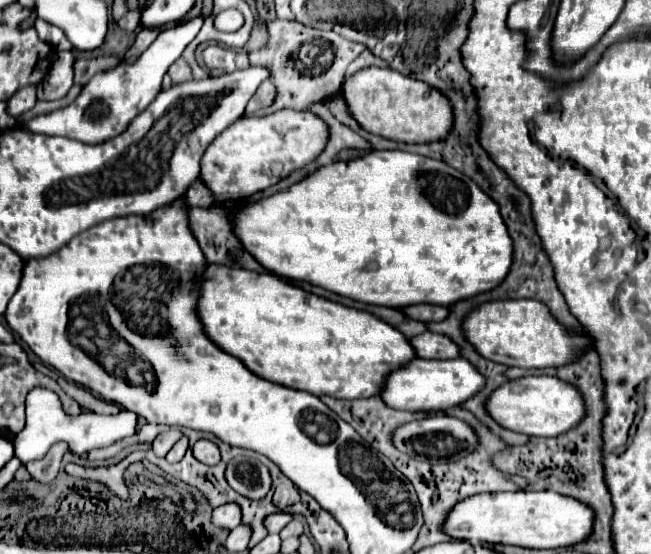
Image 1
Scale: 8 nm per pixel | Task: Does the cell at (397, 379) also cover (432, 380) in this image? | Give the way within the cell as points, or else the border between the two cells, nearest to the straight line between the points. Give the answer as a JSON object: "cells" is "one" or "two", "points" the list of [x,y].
{"cells":"one","points":[[419,379]]}

